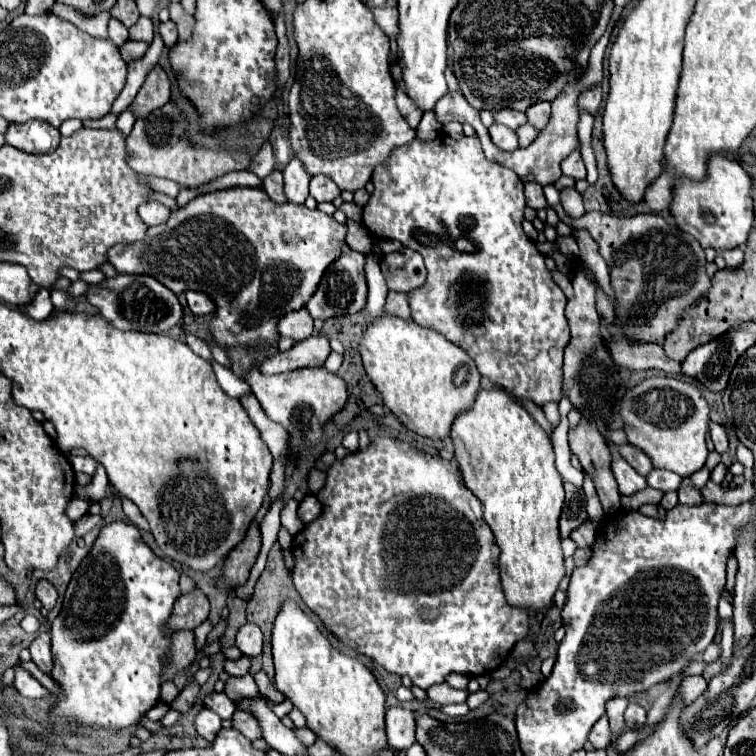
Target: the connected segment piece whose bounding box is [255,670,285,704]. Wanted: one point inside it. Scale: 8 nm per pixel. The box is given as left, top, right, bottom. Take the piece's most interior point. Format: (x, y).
(266, 687)

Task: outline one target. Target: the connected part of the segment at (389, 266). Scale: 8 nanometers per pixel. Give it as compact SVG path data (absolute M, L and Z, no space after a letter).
M401 248L397 252L385 254L379 264L381 264L383 278L387 282L387 288L395 292L415 290L423 286L425 276L427 276L421 254L409 248Z

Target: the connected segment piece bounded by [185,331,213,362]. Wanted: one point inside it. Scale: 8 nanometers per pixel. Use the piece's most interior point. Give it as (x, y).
(196, 344)

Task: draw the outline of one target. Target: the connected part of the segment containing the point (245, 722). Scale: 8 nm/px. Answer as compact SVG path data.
M237 710L231 718L233 722L233 728L239 730L243 736L247 736L249 740L259 740L261 738L261 730L259 730L259 724L257 720L249 714L249 712L243 712L243 710Z

